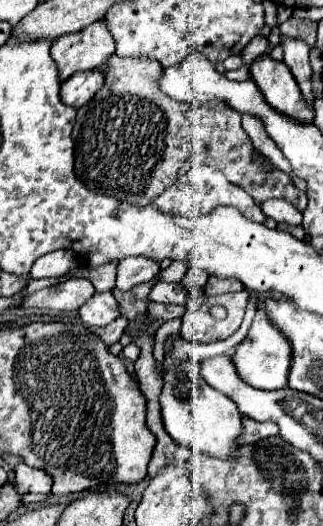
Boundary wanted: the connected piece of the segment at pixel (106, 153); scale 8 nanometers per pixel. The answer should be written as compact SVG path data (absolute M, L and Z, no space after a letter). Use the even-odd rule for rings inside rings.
M112 54L98 68L104 72L104 86L78 110L72 134L76 144L76 176L88 188L116 196L128 204L148 206L196 160L196 164L220 168L228 180L248 194L250 184L260 184L262 200L276 196L288 200L300 212L304 210L306 192L298 190L286 172L274 170L274 174L268 174L256 166L256 160L246 160L250 154L256 154L256 148L250 146L252 142L242 130L241 115L228 104L186 104L172 100L160 92L156 78L162 66L150 58L120 58ZM188 108L192 108L192 120L188 120L188 132L184 132Z

